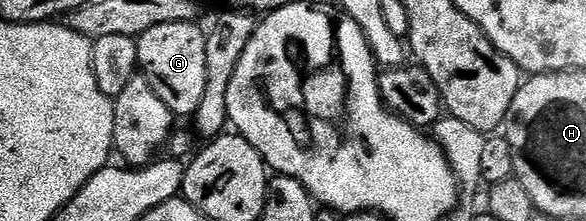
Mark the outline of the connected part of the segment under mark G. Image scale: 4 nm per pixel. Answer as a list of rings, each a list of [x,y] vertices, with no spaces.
[[[192,21],[159,23],[159,27],[151,27],[136,38],[140,76],[151,83],[151,91],[155,91],[178,118],[192,118],[199,103],[203,103],[203,91],[207,91],[207,33],[199,26]]]

